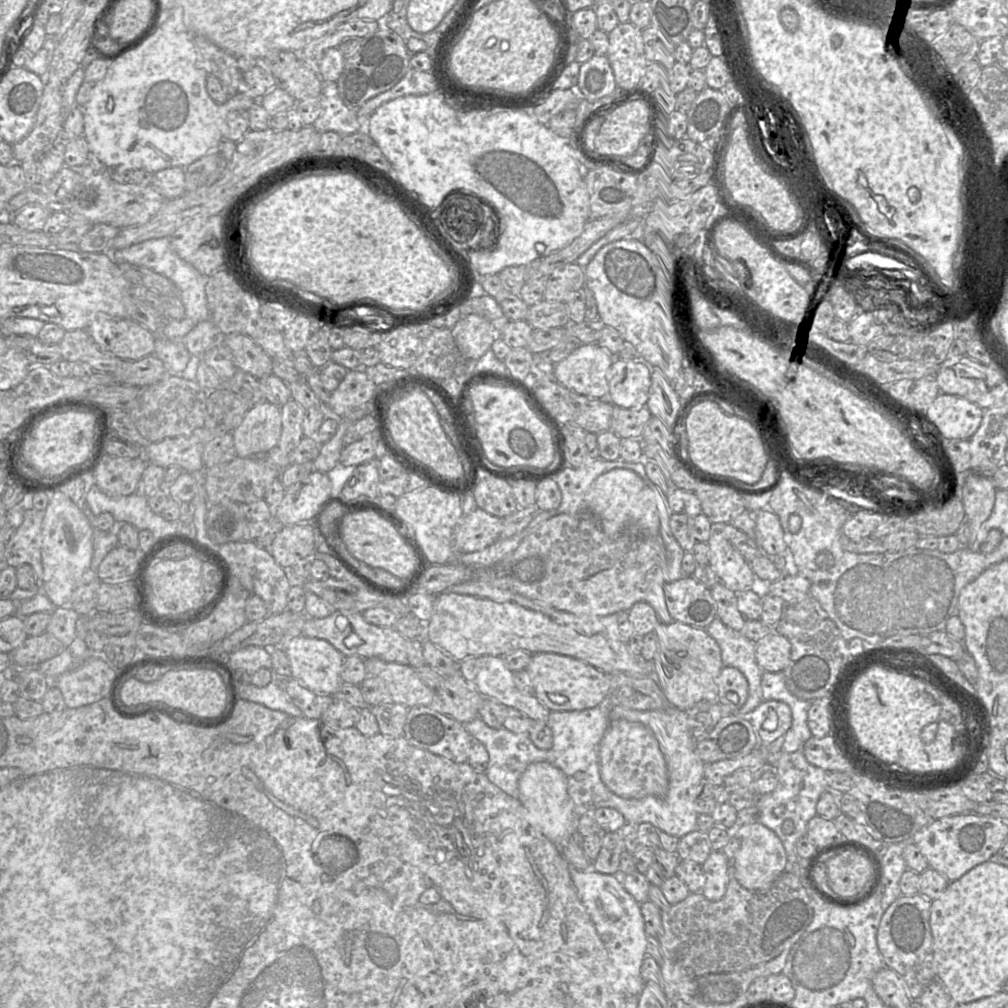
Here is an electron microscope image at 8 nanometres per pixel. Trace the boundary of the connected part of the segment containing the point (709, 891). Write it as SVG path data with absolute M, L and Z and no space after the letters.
M713 850L702 864L706 883L702 894L711 901L723 898L729 883L731 861L721 850Z

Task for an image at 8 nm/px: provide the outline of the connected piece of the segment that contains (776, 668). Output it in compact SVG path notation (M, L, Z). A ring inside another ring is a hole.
M775 632L756 643L756 661L764 672L783 672L789 664L790 653L789 640Z

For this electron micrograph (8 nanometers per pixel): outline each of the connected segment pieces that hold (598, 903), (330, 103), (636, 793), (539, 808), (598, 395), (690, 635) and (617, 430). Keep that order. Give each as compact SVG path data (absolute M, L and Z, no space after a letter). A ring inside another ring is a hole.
M570 866L576 893L594 921L620 983L632 995L639 996L644 987L641 965L647 956L647 935L641 903L628 893L616 874L603 874L593 869L579 871Z
M335 82L323 83L320 100L322 114L312 127L318 131L334 131L339 134L353 134L362 130L362 121L356 110L348 108L342 102Z
M627 720L611 721L599 743L603 783L624 798L663 797L669 785L666 759L654 733L645 725Z
M548 762L530 763L519 778L517 799L525 807L531 826L559 849L566 840L573 839L576 816L572 800L567 793L566 777L560 769Z
M597 343L578 346L554 366L554 378L566 388L595 399L607 399L610 368L619 358Z
M660 622L654 629L658 650L653 660L652 678L659 683L669 704L682 711L689 711L700 702L717 702L718 678L724 664L717 642L706 629L681 622Z
M614 406L610 431L621 439L640 439L645 425L652 417L647 406L640 408L622 408Z

